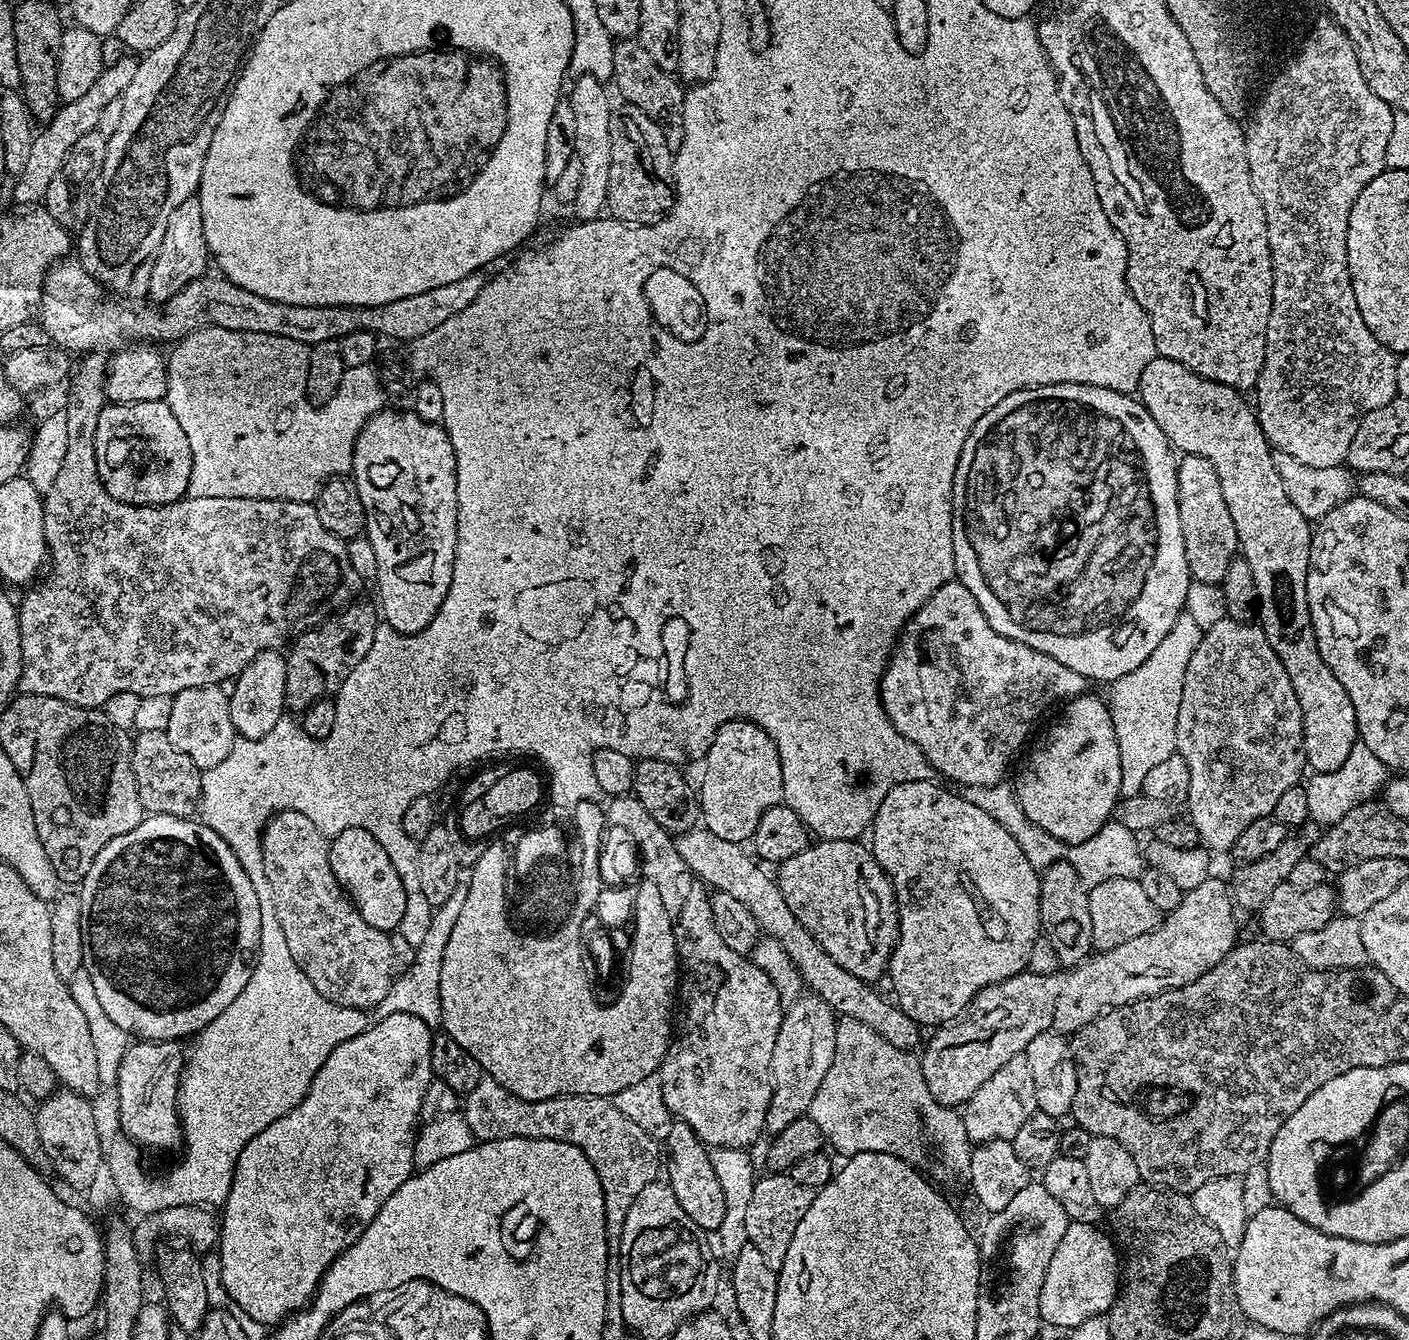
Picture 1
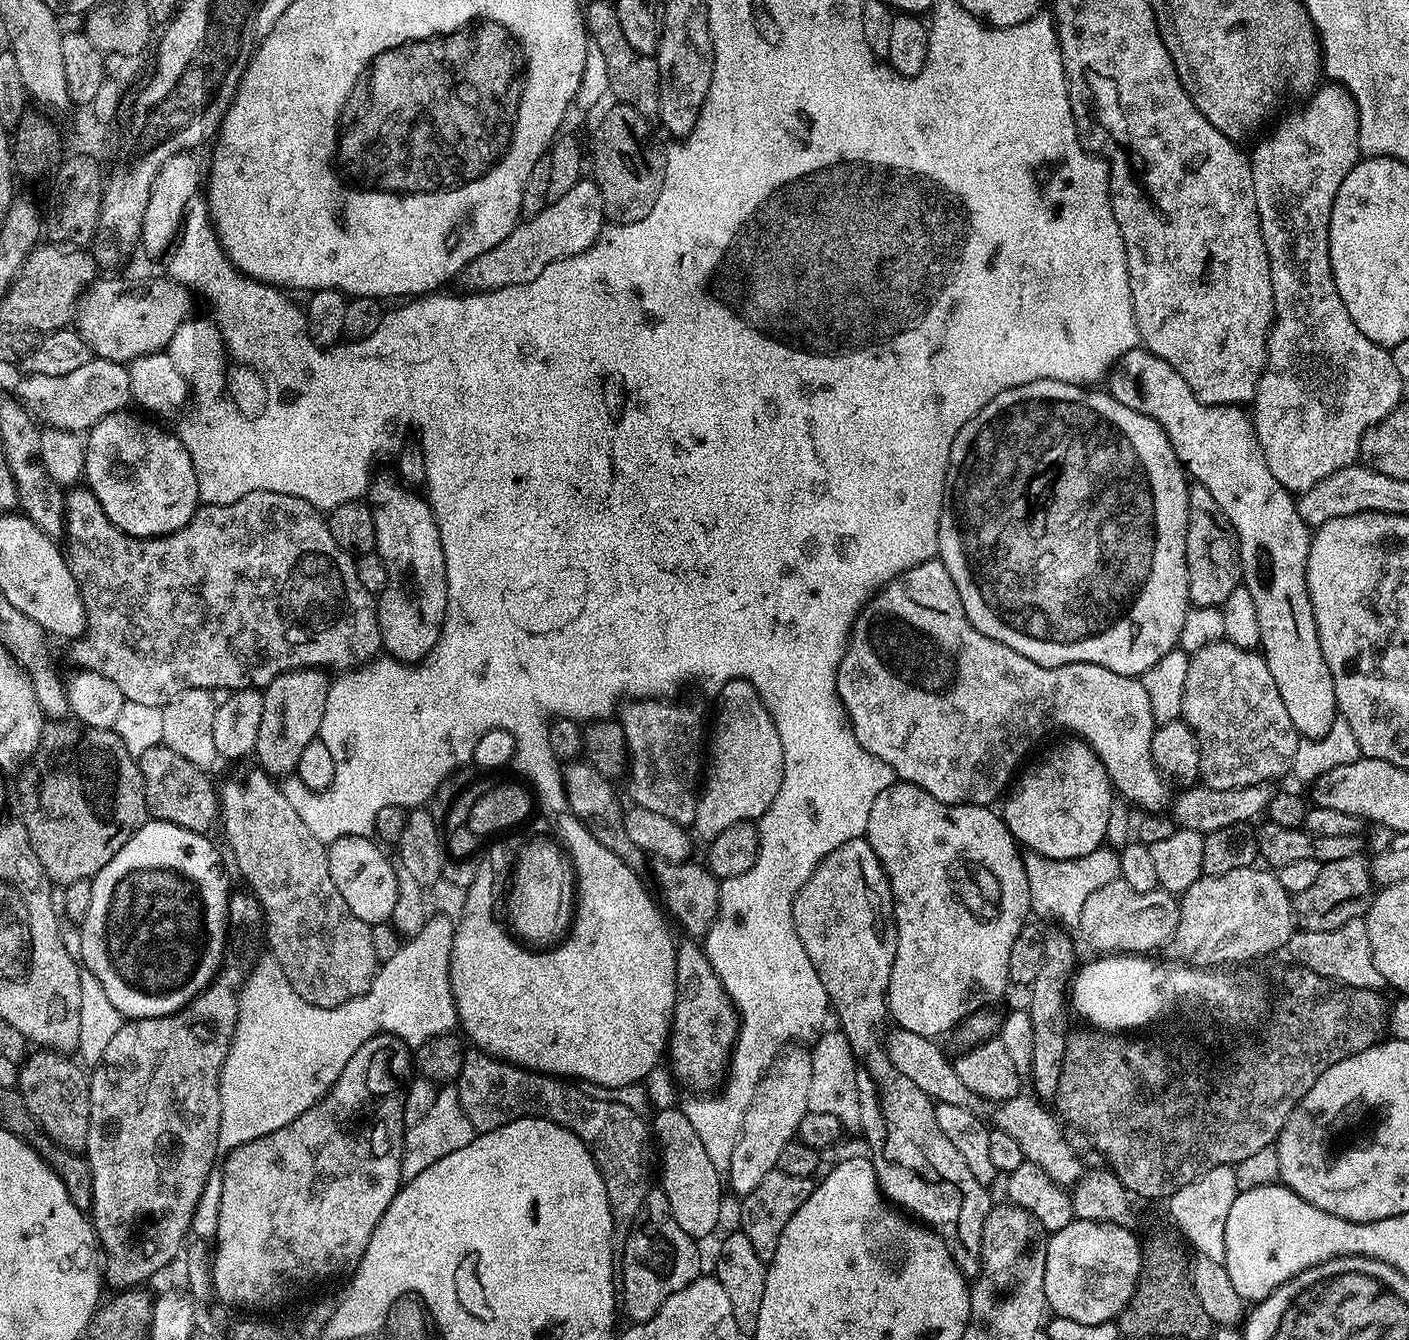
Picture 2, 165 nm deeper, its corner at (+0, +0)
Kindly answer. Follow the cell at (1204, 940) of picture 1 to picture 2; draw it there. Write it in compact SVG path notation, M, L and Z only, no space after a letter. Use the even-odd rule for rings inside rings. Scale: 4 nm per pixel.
M1260 866L1230 870L1230 874L1221 876L1203 875L1198 882L1194 882L1194 886L1184 891L1180 898L1184 902L1184 914L1180 917L1178 929L1181 937L1193 936L1196 940L1216 944L1217 953L1220 954L1231 953L1234 949L1234 953L1247 962L1254 961L1255 956L1268 956L1279 948L1281 951L1294 931L1294 904L1290 893L1281 886L1279 875L1275 871L1265 870Z

